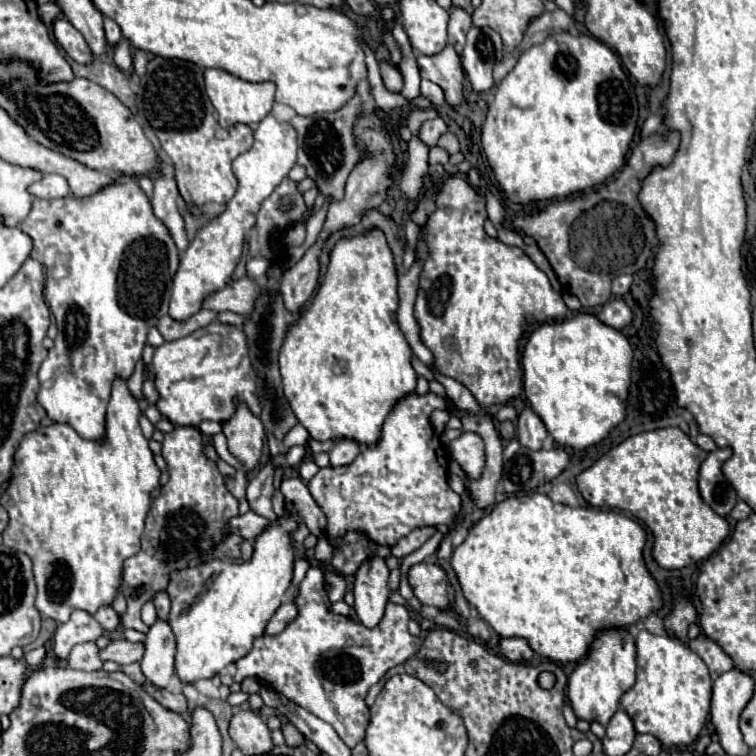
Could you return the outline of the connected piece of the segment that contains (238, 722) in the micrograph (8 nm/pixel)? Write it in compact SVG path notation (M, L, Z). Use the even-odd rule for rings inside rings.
M240 709L230 719L230 737L244 755L268 753L274 745L264 719L252 709Z

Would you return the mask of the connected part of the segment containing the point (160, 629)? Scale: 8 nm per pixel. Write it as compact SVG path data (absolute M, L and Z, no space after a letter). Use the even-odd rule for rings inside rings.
M156 619L156 623L146 633L144 657L140 661L142 673L156 687L166 687L174 675L174 649L176 639L170 623Z

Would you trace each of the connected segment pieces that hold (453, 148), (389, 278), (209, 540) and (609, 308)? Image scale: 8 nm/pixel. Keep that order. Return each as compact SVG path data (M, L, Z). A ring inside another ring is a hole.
M444 133L442 137L440 137L440 143L438 143L442 149L446 149L450 155L454 155L454 153L458 153L460 151L460 145L458 145L458 139L454 137L454 133Z
M372 227L362 235L342 237L330 251L318 293L300 319L288 325L280 349L284 393L294 415L308 429L312 439L338 441L348 437L362 445L374 445L380 439L380 429L390 409L400 397L416 389L416 371L410 365L412 349L398 327L396 309L396 267L384 233Z
M174 427L164 435L162 457L168 463L170 479L160 489L158 499L154 499L150 505L140 551L124 561L122 593L128 607L120 617L122 627L132 627L146 633L148 625L144 625L140 619L142 605L150 601L156 591L166 589L168 573L198 565L198 557L214 543L224 539L222 527L226 521L238 515L238 501L226 489L224 477L220 475L216 463L202 457L202 447L204 443L198 427Z
M612 299L610 303L606 303L598 311L598 317L600 317L602 323L606 323L606 325L610 325L614 329L624 329L632 321L632 311L622 299Z

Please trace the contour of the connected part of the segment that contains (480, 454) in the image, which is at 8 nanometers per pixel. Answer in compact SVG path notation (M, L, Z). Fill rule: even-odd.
M462 433L458 439L448 443L448 451L470 479L480 477L484 469L484 441L478 433Z

